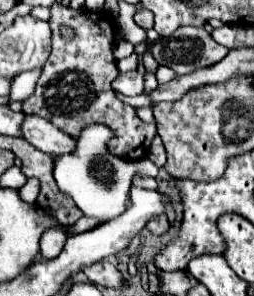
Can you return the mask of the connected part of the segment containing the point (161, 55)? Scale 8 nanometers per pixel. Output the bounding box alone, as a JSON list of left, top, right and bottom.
[151,27,227,75]

